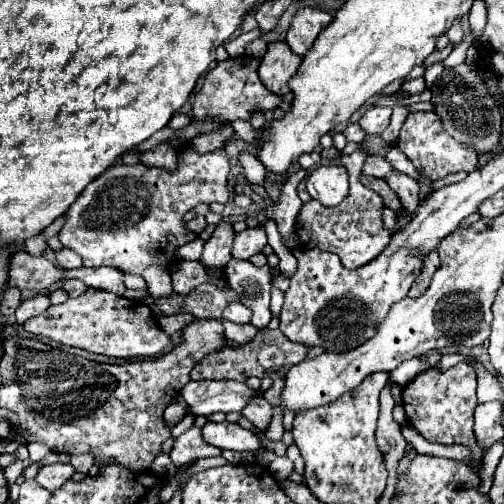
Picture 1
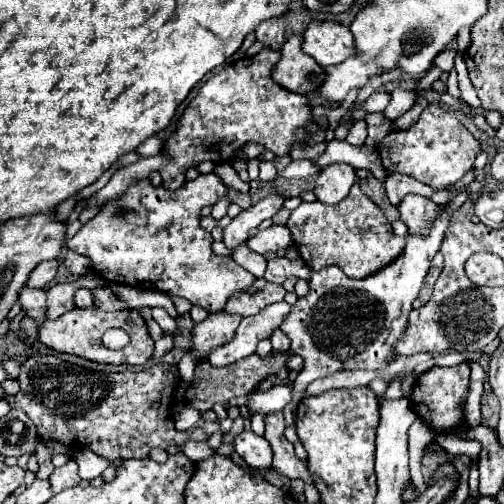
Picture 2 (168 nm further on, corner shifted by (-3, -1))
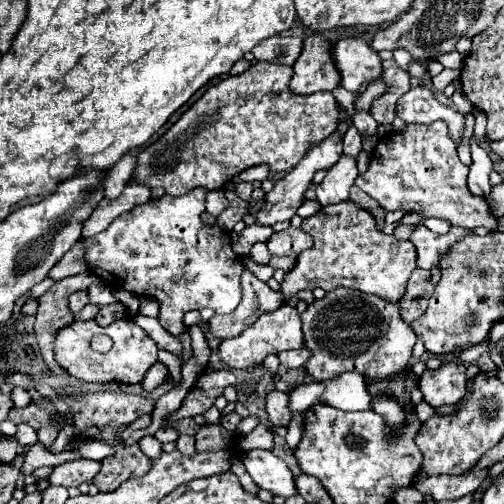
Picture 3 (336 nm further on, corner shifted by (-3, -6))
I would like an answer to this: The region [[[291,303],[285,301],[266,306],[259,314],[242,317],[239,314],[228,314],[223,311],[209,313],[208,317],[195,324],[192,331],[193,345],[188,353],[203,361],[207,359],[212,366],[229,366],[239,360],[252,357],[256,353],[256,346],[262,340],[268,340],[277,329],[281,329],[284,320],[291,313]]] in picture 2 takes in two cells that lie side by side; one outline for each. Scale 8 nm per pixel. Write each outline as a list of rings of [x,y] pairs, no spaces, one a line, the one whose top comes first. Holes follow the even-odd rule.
[[[285,301],[276,302],[259,314],[243,317],[234,338],[207,354],[208,362],[212,366],[223,367],[255,355],[260,341],[268,340],[277,329],[281,329],[291,313],[291,305]]]
[[[223,311],[209,313],[204,321],[195,324],[192,331],[193,345],[188,353],[199,361],[207,359],[207,354],[234,338],[242,319],[239,314],[228,314]]]

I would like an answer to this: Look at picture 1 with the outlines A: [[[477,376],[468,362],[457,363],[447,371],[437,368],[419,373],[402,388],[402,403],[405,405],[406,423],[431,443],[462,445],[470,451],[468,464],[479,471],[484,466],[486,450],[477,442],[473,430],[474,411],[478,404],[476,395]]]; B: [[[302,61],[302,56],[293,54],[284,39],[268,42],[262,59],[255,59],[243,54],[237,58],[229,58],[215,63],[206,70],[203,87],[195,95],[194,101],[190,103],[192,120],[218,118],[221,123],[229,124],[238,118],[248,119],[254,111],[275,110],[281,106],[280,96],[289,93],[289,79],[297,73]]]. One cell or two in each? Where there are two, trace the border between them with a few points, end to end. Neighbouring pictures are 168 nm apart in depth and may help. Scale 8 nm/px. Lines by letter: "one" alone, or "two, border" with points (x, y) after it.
A: one
B: two, border (260, 59), (256, 71), (258, 79), (268, 90), (279, 96)

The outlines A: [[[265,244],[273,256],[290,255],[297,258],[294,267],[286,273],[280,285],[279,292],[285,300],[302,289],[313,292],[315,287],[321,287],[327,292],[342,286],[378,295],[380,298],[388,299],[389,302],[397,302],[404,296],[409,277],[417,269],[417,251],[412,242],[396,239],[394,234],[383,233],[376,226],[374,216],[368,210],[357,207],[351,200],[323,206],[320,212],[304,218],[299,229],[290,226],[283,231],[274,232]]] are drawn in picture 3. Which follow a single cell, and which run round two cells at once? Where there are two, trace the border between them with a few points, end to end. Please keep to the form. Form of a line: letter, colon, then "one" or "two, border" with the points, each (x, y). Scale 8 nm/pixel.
A: two, border (299, 229), (305, 231), (311, 237), (312, 245), (302, 250), (297, 255), (297, 258)

